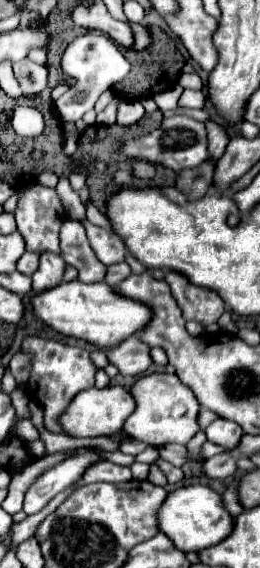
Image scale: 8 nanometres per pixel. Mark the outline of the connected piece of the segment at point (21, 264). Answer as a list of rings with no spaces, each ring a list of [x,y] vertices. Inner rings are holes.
[[[24,252],[22,258],[18,260],[16,270],[22,272],[22,274],[26,274],[26,276],[32,276],[32,274],[38,270],[38,254],[34,254],[34,252]]]

